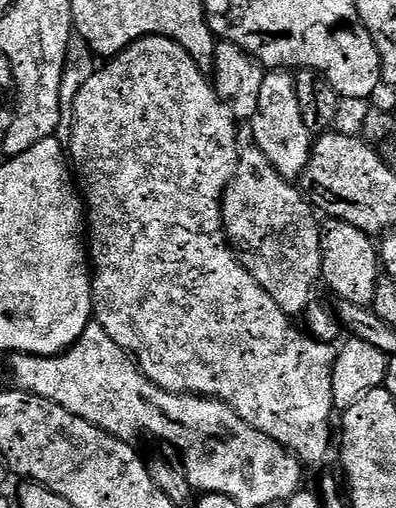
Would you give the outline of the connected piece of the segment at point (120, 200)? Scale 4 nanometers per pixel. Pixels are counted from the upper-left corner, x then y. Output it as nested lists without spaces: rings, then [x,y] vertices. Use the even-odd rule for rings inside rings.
[[[150,34],[131,42],[125,50],[103,63],[97,74],[92,74],[80,86],[76,103],[72,106],[72,139],[66,142],[70,166],[86,207],[86,238],[90,243],[90,266],[92,269],[92,301],[95,317],[108,333],[133,355],[141,354],[148,363],[142,366],[154,381],[168,390],[196,390],[197,395],[217,394],[236,414],[256,425],[270,437],[288,447],[301,463],[320,462],[332,446],[332,366],[337,351],[319,338],[306,336],[303,329],[295,326],[293,319],[258,284],[255,273],[238,257],[224,232],[220,201],[224,189],[236,167],[237,119],[227,102],[216,92],[209,75],[200,69],[197,62],[172,38]]]

